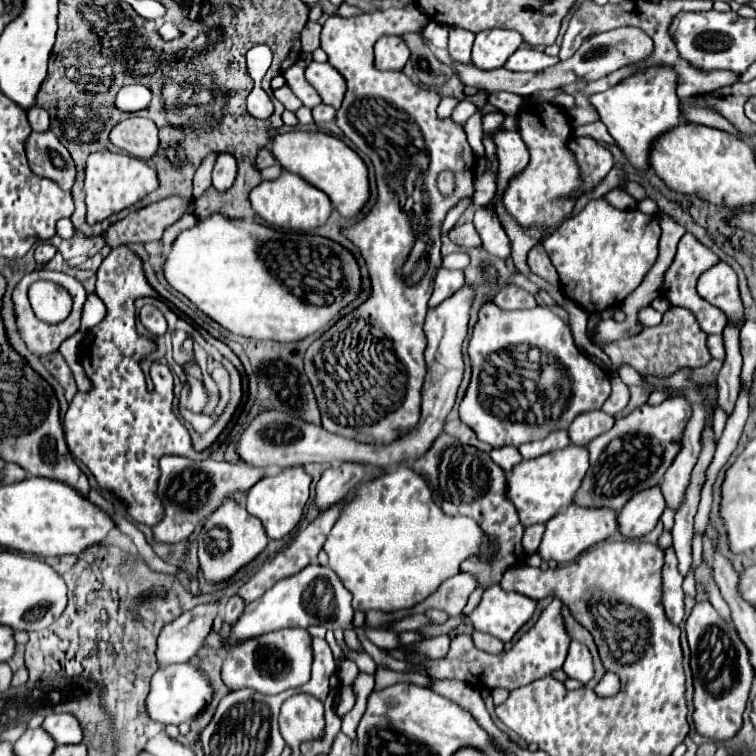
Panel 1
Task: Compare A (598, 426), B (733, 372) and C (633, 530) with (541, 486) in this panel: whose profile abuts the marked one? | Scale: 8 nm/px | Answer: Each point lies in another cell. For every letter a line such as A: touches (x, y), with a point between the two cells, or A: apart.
A: touches (578, 444)
B: apart
C: apart

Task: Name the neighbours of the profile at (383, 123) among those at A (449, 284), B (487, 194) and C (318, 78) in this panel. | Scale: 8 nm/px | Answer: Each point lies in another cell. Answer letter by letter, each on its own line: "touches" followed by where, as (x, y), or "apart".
A: touches (432, 287)
B: touches (474, 186)
C: touches (343, 78)

